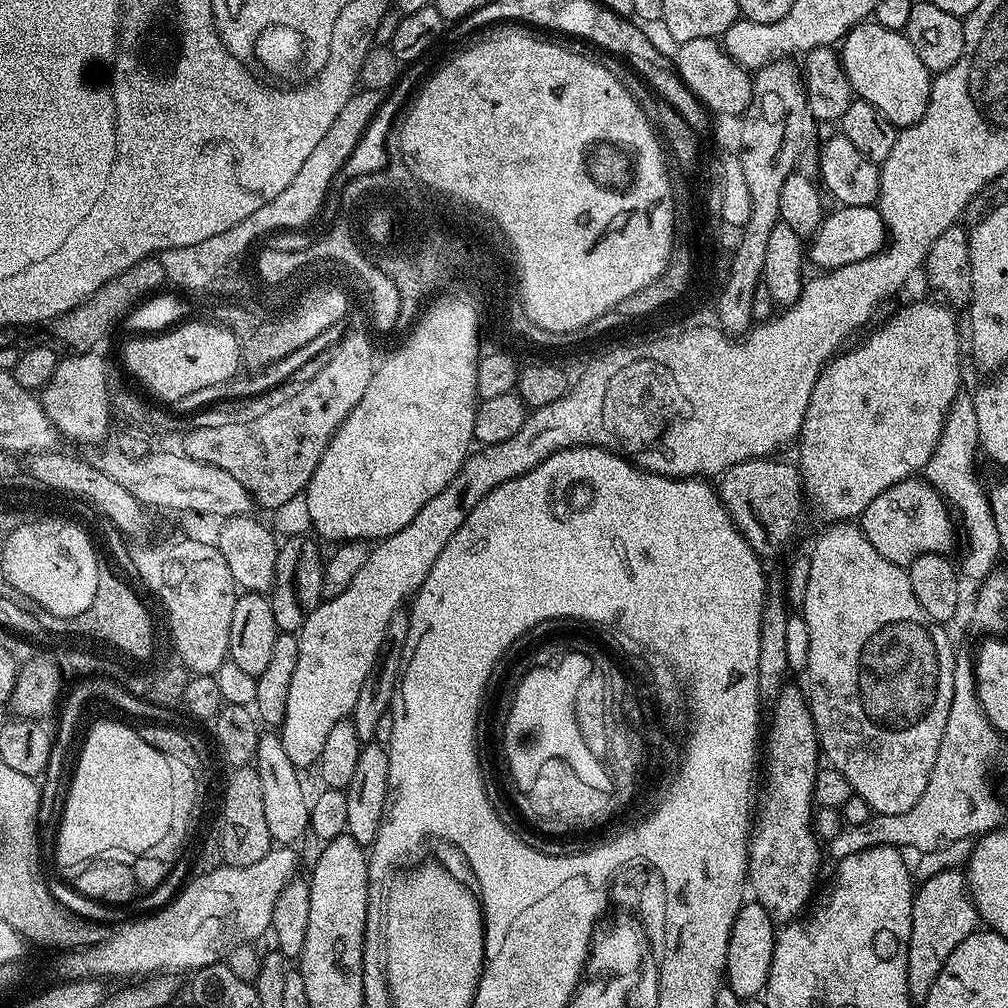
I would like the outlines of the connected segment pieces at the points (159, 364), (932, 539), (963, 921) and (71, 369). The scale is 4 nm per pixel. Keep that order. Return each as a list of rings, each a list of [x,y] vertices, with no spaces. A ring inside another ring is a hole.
[[[181,322],[159,334],[140,334],[124,348],[124,364],[160,400],[177,402],[194,390],[218,386],[242,368],[237,333],[220,324]]]
[[[923,478],[903,480],[882,490],[882,494],[878,494],[878,498],[874,498],[874,502],[870,502],[870,506],[866,506],[866,510],[858,517],[858,523],[866,534],[866,538],[870,538],[870,546],[874,546],[874,550],[878,550],[878,554],[882,554],[882,558],[901,566],[912,564],[914,558],[918,558],[922,554],[951,553],[952,543],[955,540],[957,543],[958,540],[958,528],[954,523],[954,516],[950,511],[948,501]]]
[[[948,868],[945,872],[936,872],[921,888],[919,885],[915,889],[906,966],[906,982],[913,1001],[922,1002],[927,998],[930,986],[934,986],[934,978],[938,978],[938,970],[946,966],[946,958],[954,954],[958,942],[966,942],[981,924],[980,911],[972,901],[968,878],[963,871]]]
[[[99,351],[68,354],[56,365],[48,385],[42,390],[44,413],[57,433],[76,444],[96,446],[108,432],[110,399],[108,400],[108,368]]]

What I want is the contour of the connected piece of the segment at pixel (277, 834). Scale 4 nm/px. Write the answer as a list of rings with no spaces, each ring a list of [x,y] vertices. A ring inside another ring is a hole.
[[[272,730],[260,733],[254,767],[258,782],[262,782],[262,803],[266,813],[266,827],[270,830],[273,841],[280,846],[296,846],[310,829],[310,796],[304,793],[304,784],[300,781],[301,769],[295,768],[282,747],[279,735]]]

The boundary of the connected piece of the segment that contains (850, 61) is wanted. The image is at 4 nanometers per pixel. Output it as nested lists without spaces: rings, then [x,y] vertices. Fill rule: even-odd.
[[[875,22],[856,24],[846,33],[838,51],[853,93],[882,110],[884,117],[897,129],[914,126],[922,114],[926,114],[934,76],[922,58],[914,54],[914,46],[910,46],[903,32],[886,30],[886,26]]]

